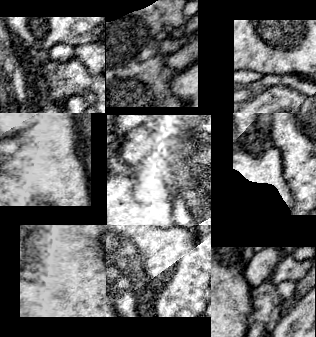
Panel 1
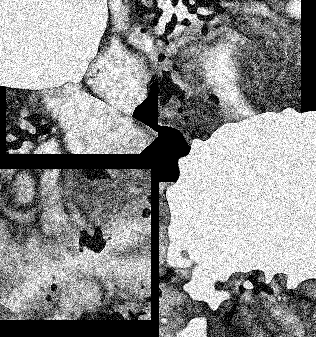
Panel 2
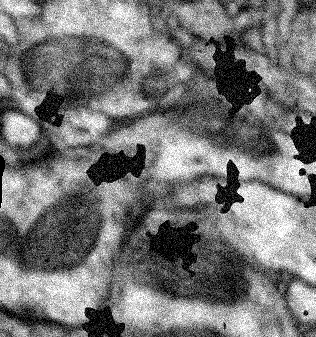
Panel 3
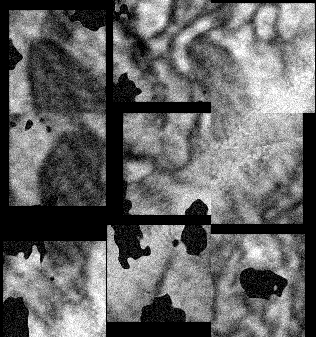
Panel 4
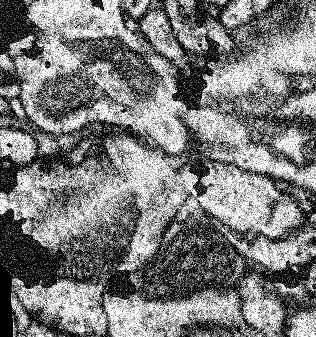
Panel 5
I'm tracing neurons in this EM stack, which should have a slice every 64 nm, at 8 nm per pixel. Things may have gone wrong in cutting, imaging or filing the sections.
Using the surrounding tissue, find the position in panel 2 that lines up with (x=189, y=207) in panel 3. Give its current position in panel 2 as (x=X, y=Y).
(x=293, y=18)

